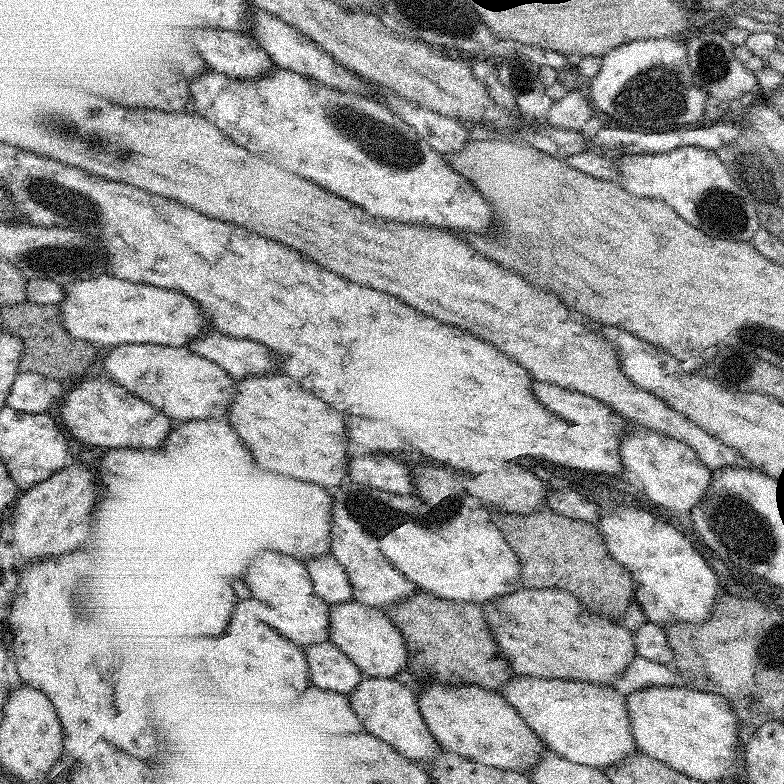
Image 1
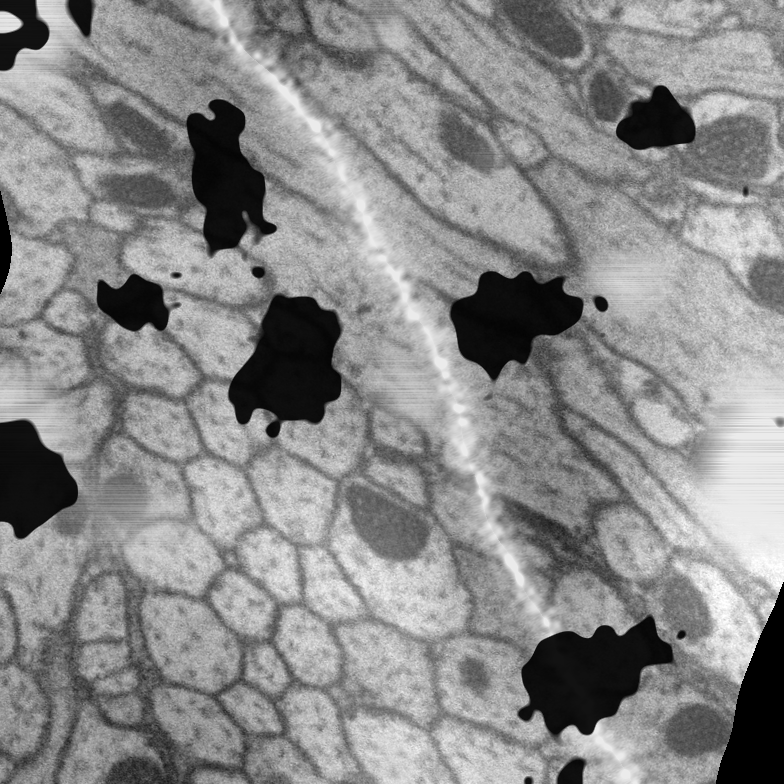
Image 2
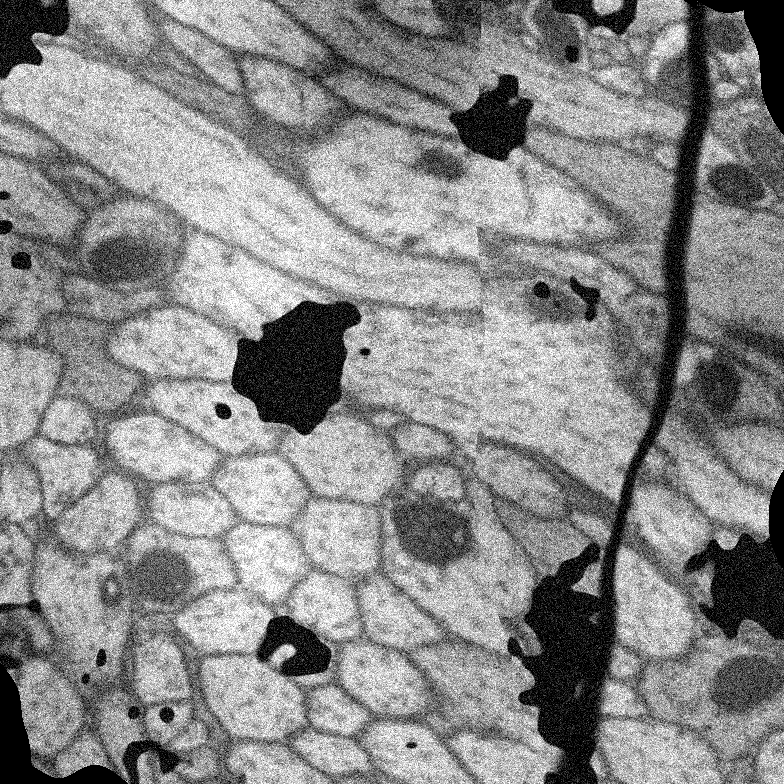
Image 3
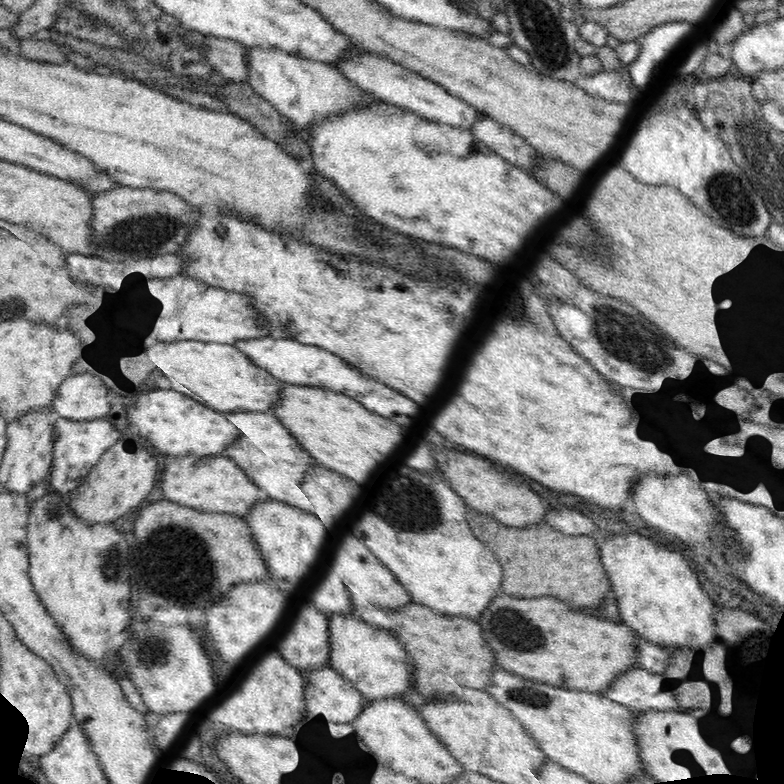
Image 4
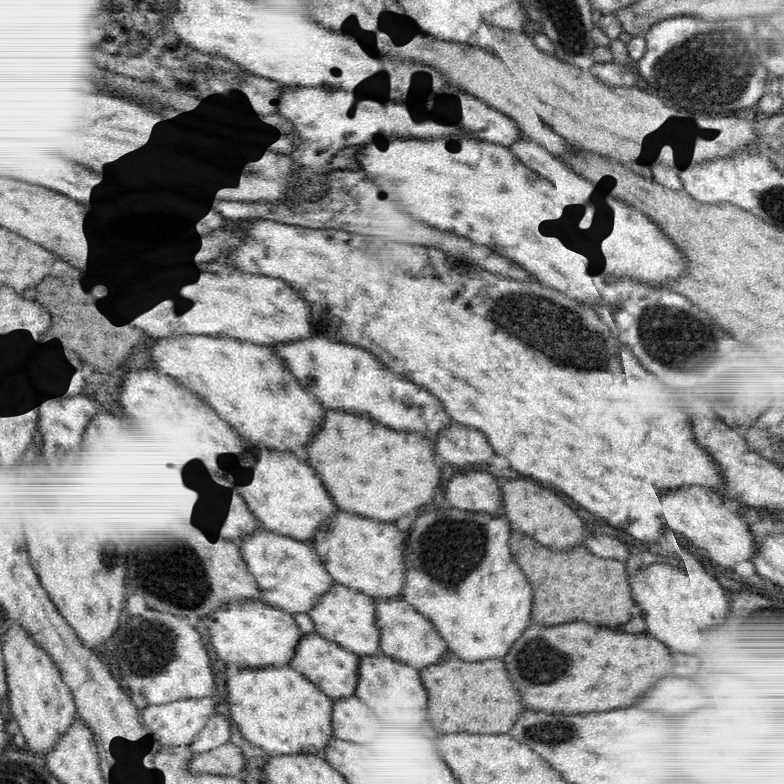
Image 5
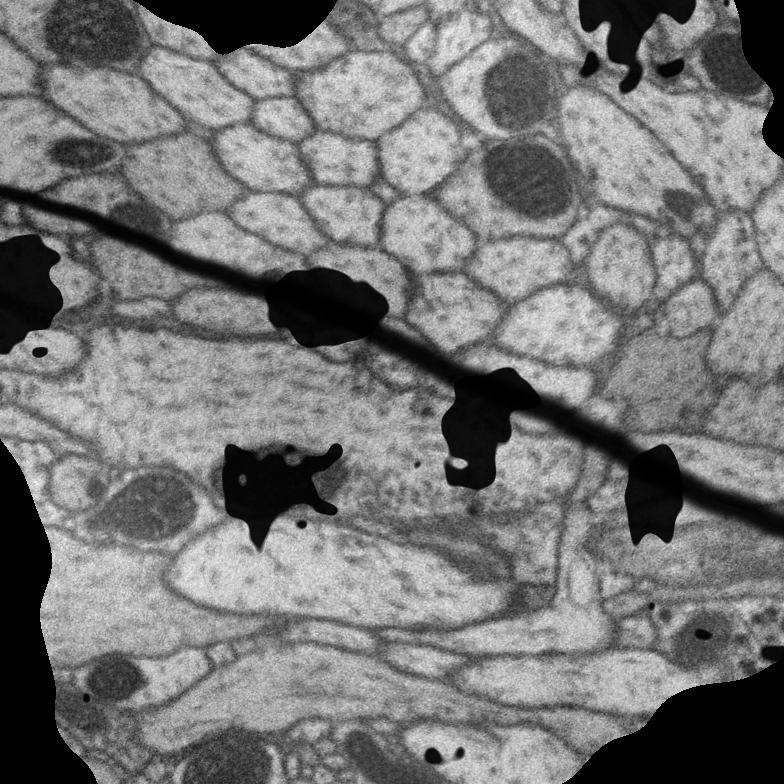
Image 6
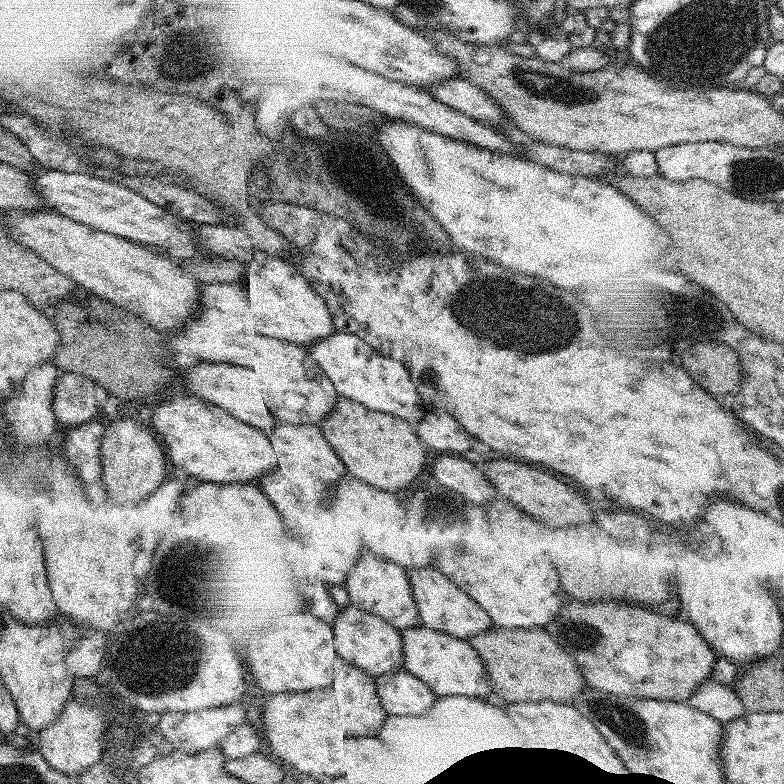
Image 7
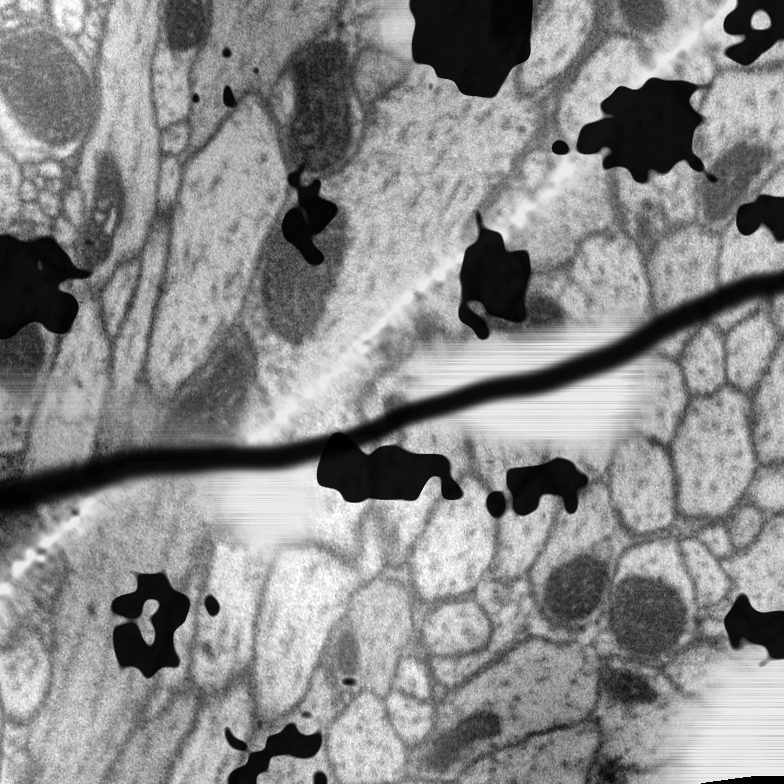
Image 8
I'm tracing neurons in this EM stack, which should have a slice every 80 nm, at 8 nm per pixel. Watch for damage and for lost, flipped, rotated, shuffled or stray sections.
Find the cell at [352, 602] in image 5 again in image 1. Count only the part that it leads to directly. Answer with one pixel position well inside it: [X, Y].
[280, 581]

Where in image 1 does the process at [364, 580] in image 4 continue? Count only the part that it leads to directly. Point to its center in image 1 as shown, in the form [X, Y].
[376, 582]

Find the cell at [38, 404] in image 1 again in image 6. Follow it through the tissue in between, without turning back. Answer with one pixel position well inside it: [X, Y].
[690, 309]

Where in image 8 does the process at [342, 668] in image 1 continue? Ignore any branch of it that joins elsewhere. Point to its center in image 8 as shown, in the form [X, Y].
[704, 365]

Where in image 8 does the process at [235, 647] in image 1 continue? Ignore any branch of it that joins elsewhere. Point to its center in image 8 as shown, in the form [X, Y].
[711, 460]

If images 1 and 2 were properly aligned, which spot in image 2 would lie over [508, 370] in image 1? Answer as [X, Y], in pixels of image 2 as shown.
[523, 384]

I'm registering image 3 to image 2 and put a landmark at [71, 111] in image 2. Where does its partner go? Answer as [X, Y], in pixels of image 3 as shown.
[3, 183]

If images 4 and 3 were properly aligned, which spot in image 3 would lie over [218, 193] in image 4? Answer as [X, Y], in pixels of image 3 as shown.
[223, 216]

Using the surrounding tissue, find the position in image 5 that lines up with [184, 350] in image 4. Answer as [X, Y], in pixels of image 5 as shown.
[189, 346]

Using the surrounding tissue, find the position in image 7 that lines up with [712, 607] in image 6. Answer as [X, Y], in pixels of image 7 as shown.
[174, 84]

